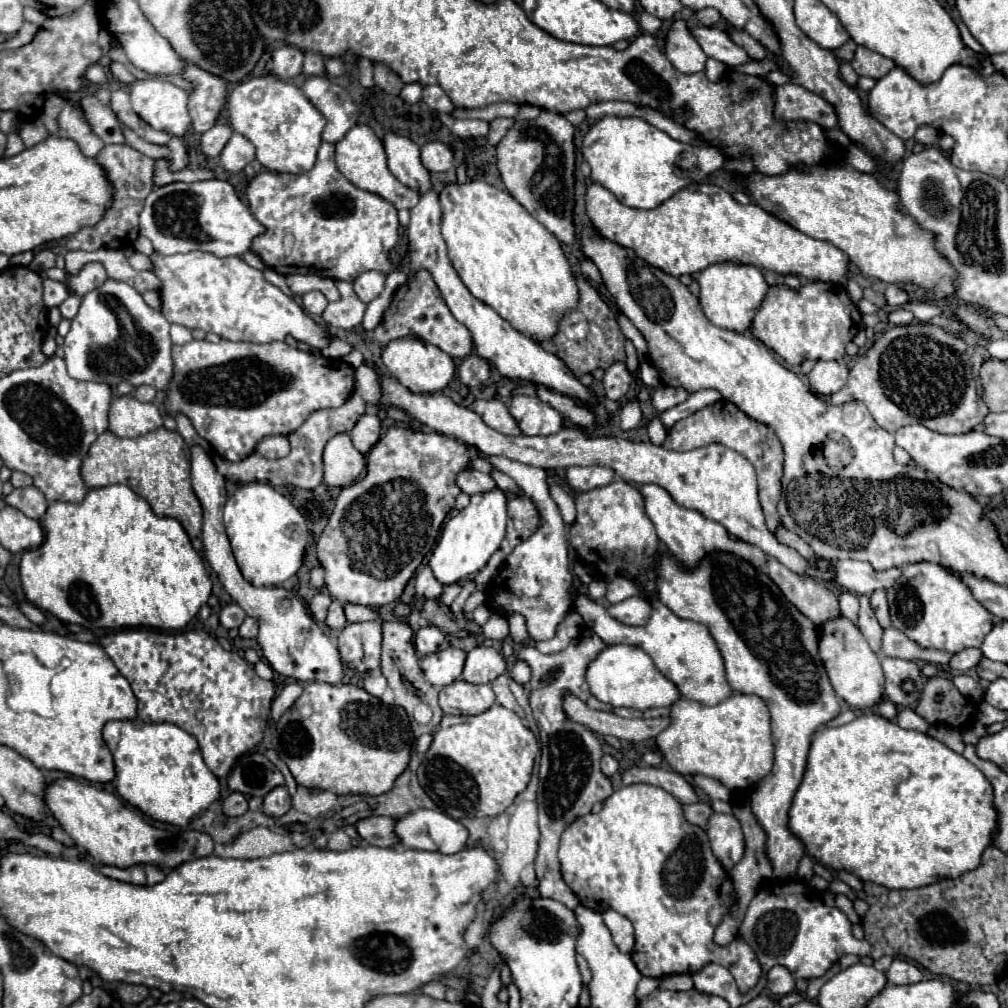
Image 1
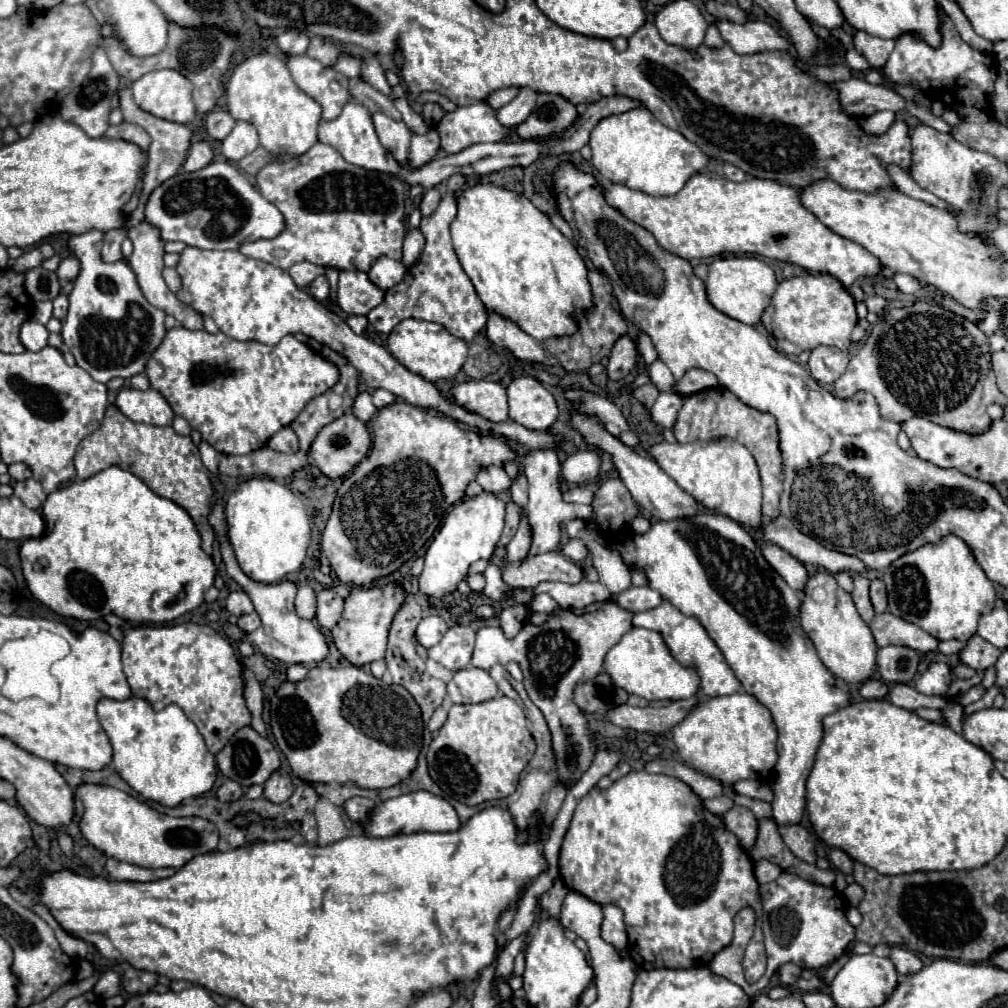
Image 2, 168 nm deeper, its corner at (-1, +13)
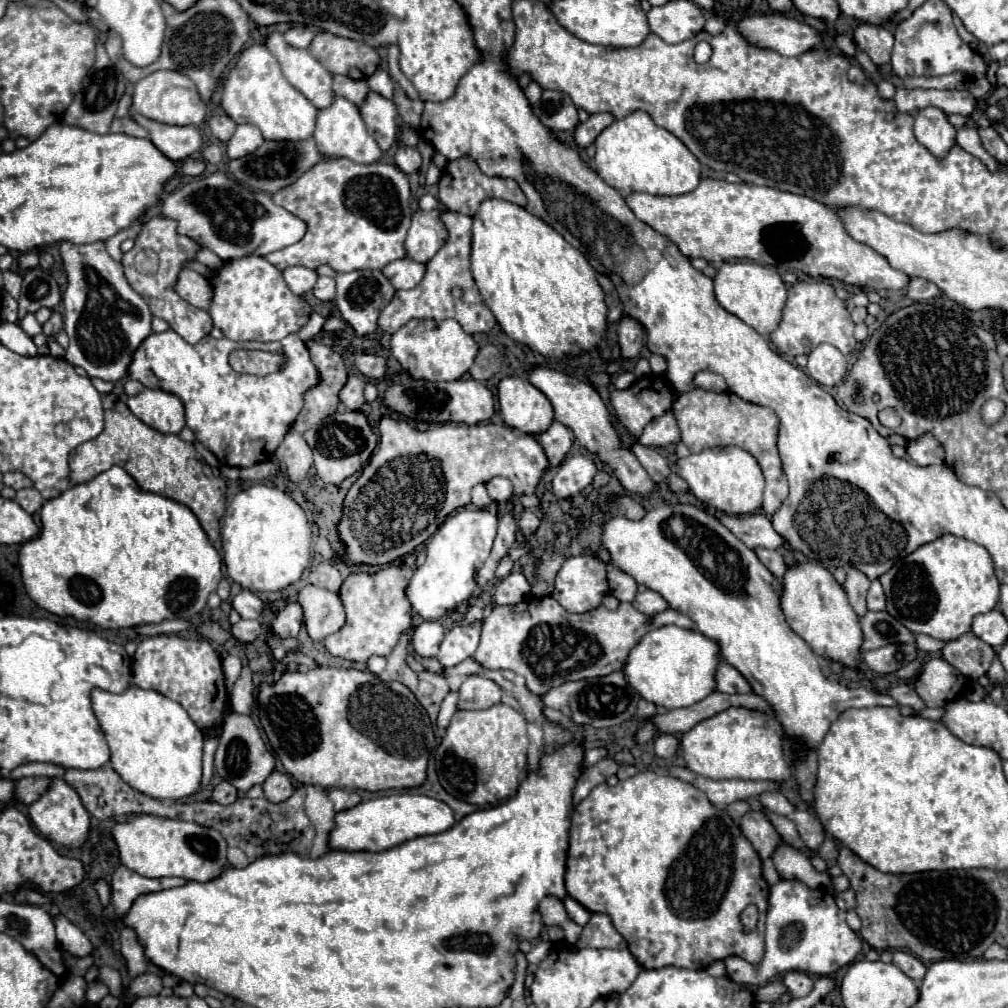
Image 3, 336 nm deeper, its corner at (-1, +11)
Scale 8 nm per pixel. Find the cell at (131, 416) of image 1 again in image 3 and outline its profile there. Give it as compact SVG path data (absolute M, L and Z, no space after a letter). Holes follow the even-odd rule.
M145 389L127 399L131 413L161 433L179 433L185 425L181 401L161 389Z

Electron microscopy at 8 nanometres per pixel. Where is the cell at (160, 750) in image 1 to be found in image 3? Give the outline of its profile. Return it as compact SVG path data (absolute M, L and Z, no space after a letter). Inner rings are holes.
M139 687L121 695L93 689L91 701L111 749L111 765L127 785L153 799L185 799L199 791L203 733L179 703Z

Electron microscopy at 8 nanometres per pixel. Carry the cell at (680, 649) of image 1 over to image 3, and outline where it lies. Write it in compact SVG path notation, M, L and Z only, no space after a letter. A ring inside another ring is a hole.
M719 661L715 671L715 689L719 693L751 693L751 685L743 675L725 661Z

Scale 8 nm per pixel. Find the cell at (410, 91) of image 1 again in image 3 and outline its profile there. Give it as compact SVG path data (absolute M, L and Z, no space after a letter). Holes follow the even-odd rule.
M369 93L359 111L369 133L375 137L377 145L383 151L391 149L395 145L395 135L397 135L397 123L395 123L397 105L391 99L385 99L377 93Z

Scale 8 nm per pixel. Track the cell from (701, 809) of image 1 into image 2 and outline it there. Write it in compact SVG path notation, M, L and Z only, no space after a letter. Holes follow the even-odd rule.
M721 795L721 797L715 797L715 799L707 799L707 801L703 801L703 805L705 805L711 813L715 813L715 815L723 815L723 813L727 813L735 803L733 803L731 797Z

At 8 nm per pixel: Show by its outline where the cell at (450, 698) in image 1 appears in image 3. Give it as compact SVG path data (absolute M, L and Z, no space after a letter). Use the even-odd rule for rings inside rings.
M469 675L459 687L459 709L489 709L501 701L501 689L485 675Z

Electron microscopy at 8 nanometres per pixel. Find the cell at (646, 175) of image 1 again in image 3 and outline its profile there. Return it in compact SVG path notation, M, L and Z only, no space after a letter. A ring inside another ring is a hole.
M635 111L613 121L613 125L603 129L595 139L595 147L597 175L623 197L635 191L651 195L683 195L699 185L701 163L697 157L673 133L657 127L645 111Z

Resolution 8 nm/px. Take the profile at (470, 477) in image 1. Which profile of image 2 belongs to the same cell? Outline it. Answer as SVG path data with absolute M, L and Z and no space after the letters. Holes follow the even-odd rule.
M485 467L485 469L481 469L479 475L477 475L477 483L479 483L487 493L499 495L499 493L507 491L513 481L507 477L507 473L505 473L503 467Z

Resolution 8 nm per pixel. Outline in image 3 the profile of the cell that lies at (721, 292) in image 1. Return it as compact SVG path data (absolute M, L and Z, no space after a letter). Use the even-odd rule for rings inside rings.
M727 261L717 269L713 279L715 283L715 297L719 305L751 325L763 337L769 337L781 321L781 309L787 299L785 283L779 273L767 265L755 261Z

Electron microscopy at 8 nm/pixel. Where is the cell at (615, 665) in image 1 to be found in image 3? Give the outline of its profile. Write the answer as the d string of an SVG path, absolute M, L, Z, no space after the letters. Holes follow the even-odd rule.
M665 625L643 635L643 639L629 651L623 665L623 677L647 701L677 709L689 707L715 691L715 669L719 661L719 647L699 631Z

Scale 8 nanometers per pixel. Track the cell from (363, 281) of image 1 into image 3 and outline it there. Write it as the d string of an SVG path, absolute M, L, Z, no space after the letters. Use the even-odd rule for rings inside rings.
M397 259L383 267L383 275L391 281L395 289L411 289L423 279L425 265L411 259Z

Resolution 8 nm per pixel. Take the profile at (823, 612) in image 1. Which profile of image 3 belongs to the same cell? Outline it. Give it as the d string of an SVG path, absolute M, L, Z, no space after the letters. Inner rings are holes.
M757 547L755 553L757 553L759 561L761 561L775 577L781 579L781 577L787 573L789 567L787 567L787 563L783 561L783 557L781 557L779 551L769 551L769 549L765 549L765 547Z

